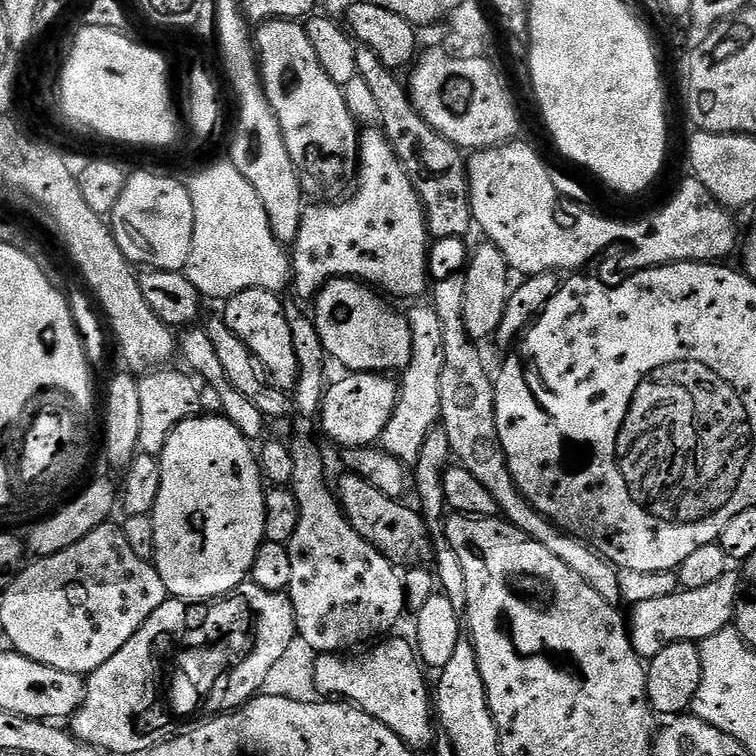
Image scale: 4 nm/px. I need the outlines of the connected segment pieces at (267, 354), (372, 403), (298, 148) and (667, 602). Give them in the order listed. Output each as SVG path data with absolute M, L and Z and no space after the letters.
M261 288L242 290L238 294L228 297L223 305L225 308L222 312L222 318L226 322L226 326L230 326L230 330L234 330L234 334L238 334L238 338L242 338L242 342L246 342L248 349L256 355L261 369L270 377L271 383L281 390L292 390L296 386L297 364L294 344L291 341L290 326L287 325L286 314L284 313L284 303L285 301L274 292L267 292Z
M353 372L351 374L345 375L345 380L340 380L337 384L329 383L327 385L326 391L324 393L323 404L320 405L320 410L318 413L318 424L322 429L324 427L324 432L333 440L336 444L341 444L341 449L347 450L349 448L366 448L372 445L375 445L379 441L380 435L386 430L386 426L390 422L390 418L394 414L396 409L396 402L400 399L400 389L398 387L397 381L392 381L393 378L388 374L381 374L379 372Z
M265 20L259 28L254 36L254 47L258 53L264 93L280 123L280 133L284 136L286 150L294 162L304 195L311 199L313 196L316 202L339 201L353 187L358 176L361 133L357 120L347 109L343 87L334 83L330 74L322 70L322 62L318 62L318 54L314 54L314 46L310 46L310 38L303 23L295 20Z
M725 570L718 579L706 586L678 590L666 598L654 598L650 602L638 602L631 609L632 620L630 616L626 624L632 649L649 661L662 654L667 644L691 644L718 634L733 623L741 591L741 573Z

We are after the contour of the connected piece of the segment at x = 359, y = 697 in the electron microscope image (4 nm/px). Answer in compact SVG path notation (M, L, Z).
M385 639L385 644L378 645L373 652L364 652L353 660L347 660L348 656L344 654L317 655L314 666L316 691L324 698L343 698L366 714L378 718L378 722L400 736L409 748L431 749L434 700L430 695L430 680L428 684L415 647L409 641L407 644L404 640L390 639Z

